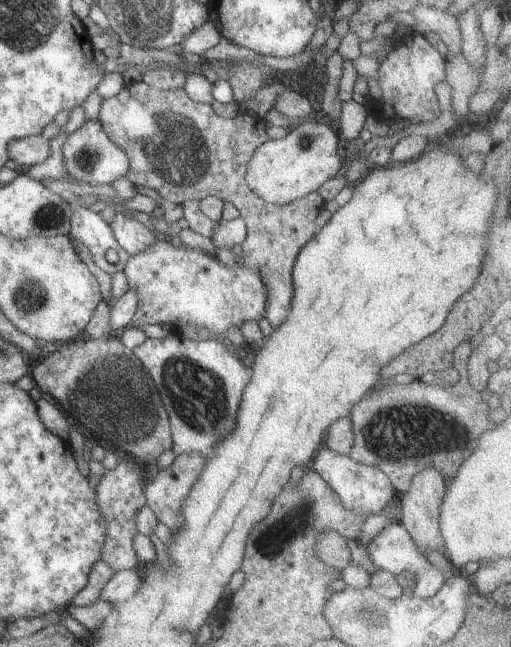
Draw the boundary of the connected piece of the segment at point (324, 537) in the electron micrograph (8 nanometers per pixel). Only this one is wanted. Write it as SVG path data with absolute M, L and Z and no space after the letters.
M322 532L316 540L316 556L335 570L342 571L352 563L352 554L346 539L338 532Z

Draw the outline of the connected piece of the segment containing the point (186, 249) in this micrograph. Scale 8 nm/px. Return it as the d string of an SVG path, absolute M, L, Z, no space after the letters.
M156 236L154 242L138 254L130 254L124 274L128 280L128 288L138 296L138 308L132 318L130 327L139 328L144 324L167 324L175 331L184 324L205 328L209 332L224 334L232 326L241 329L243 322L258 322L265 317L266 312L266 284L260 272L254 272L255 266L245 262L238 262L235 266L222 264L216 256L205 254L193 246L181 244L176 247L166 236Z

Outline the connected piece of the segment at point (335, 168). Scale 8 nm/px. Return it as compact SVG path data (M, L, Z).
M312 117L300 120L281 140L264 142L246 168L249 188L264 202L286 205L291 201L315 192L324 182L340 175L346 168L337 154L337 133L326 124L315 122Z

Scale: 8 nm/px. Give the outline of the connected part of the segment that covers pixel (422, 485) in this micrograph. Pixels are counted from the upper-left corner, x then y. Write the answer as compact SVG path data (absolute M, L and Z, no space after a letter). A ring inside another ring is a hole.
M428 466L427 468L422 468L422 472L417 472L414 480L411 480L408 492L398 497L402 510L400 523L406 528L410 536L412 536L414 542L418 544L420 552L424 555L428 554L431 550L436 550L436 552L447 556L444 538L440 534L440 526L438 524L444 490L446 490L444 477L442 477L442 474L436 468Z

